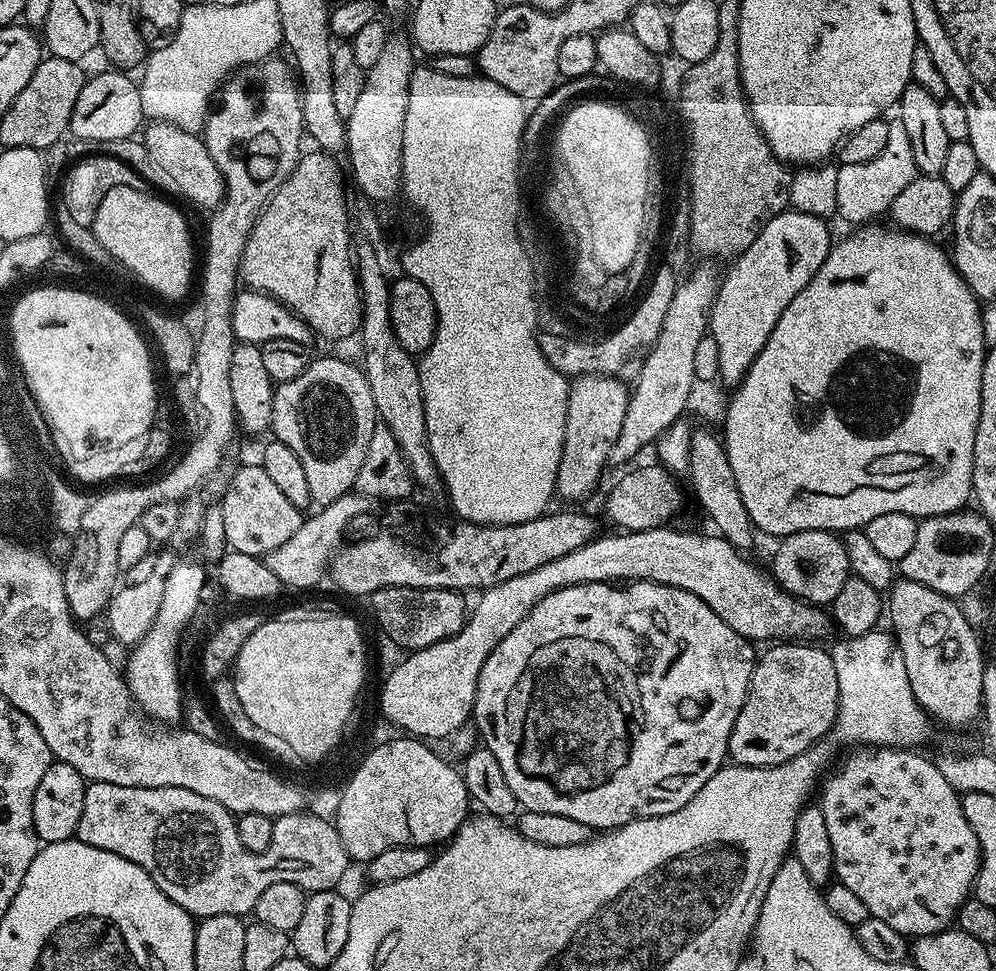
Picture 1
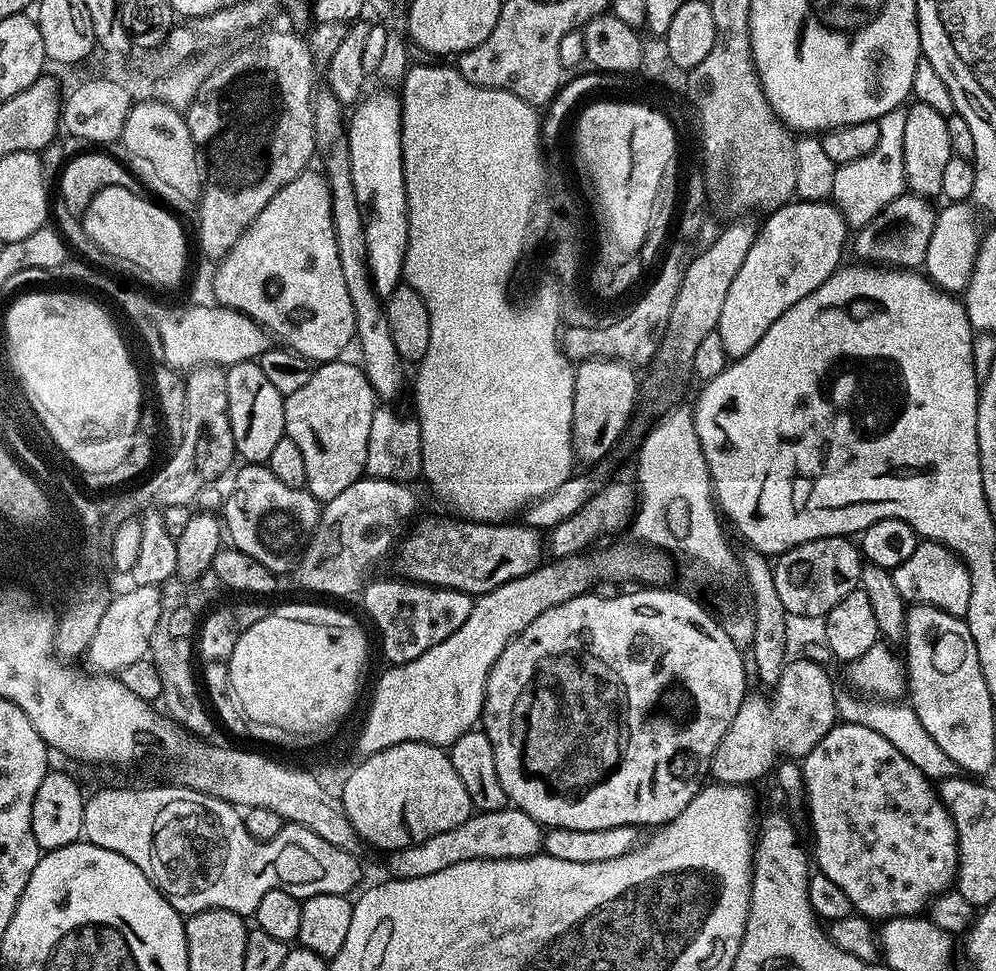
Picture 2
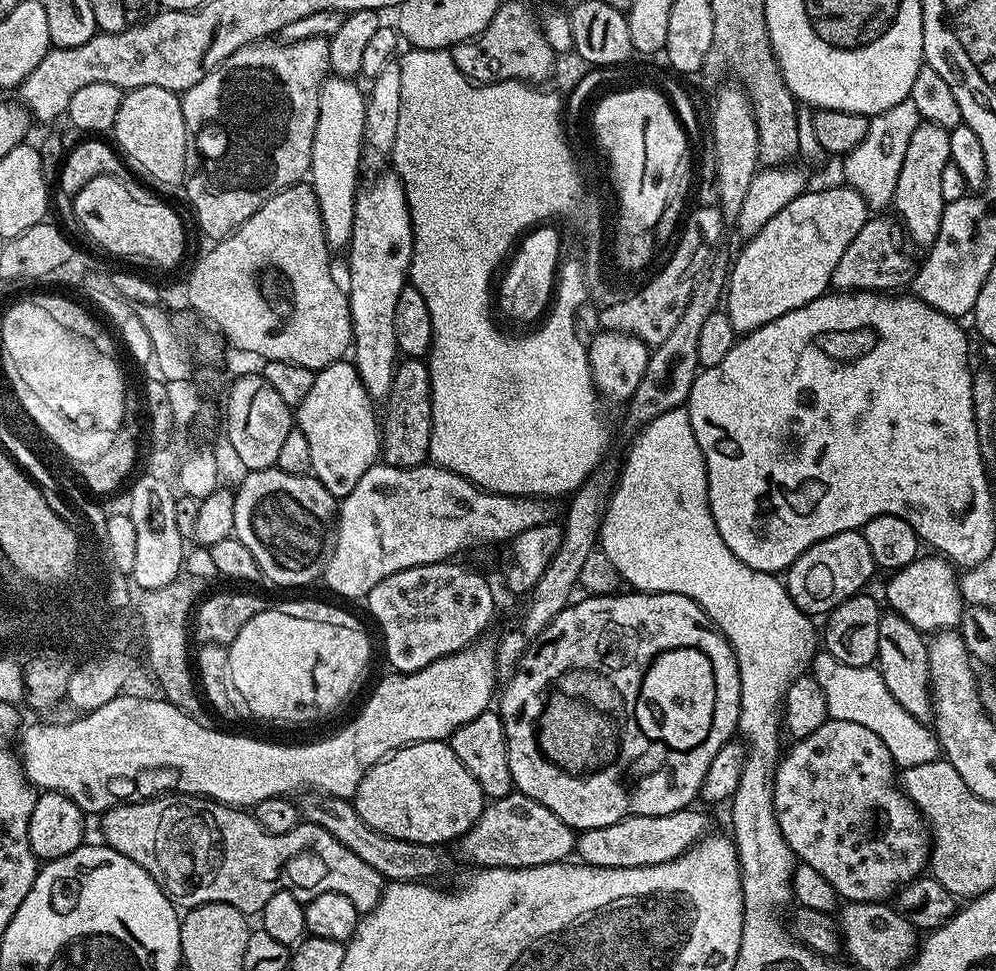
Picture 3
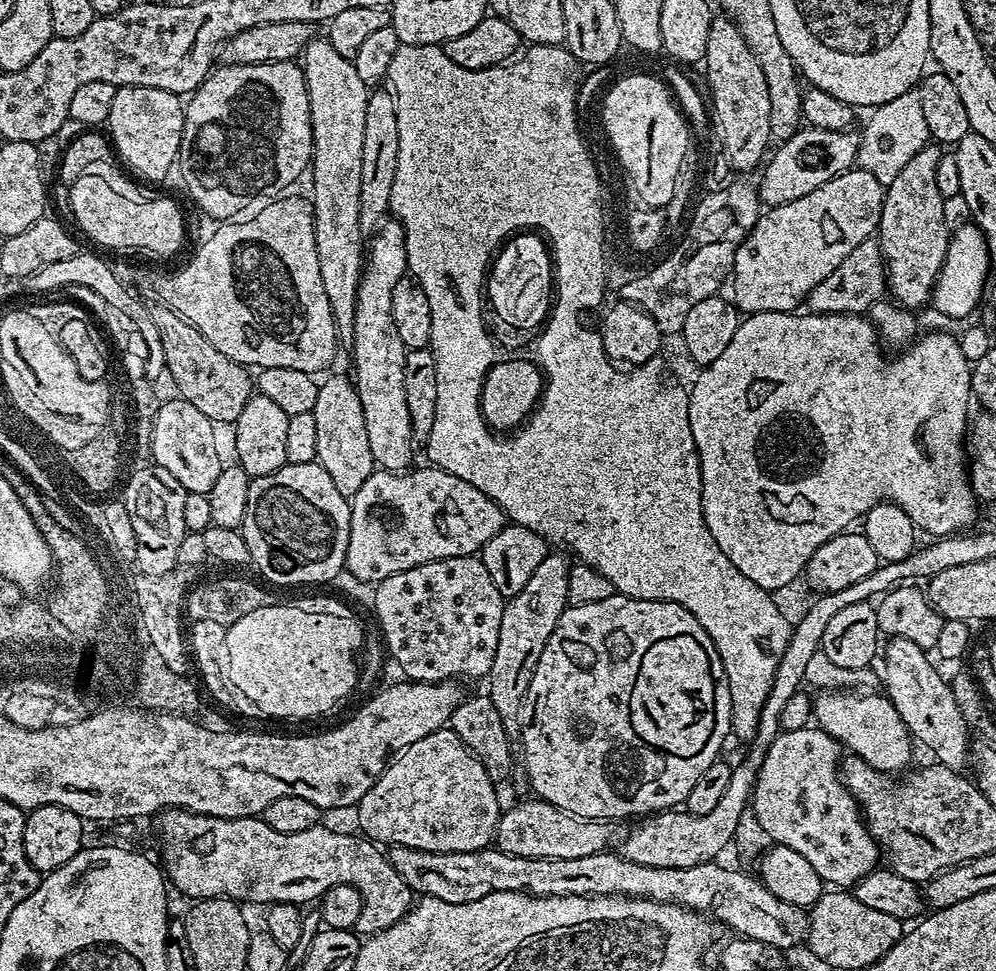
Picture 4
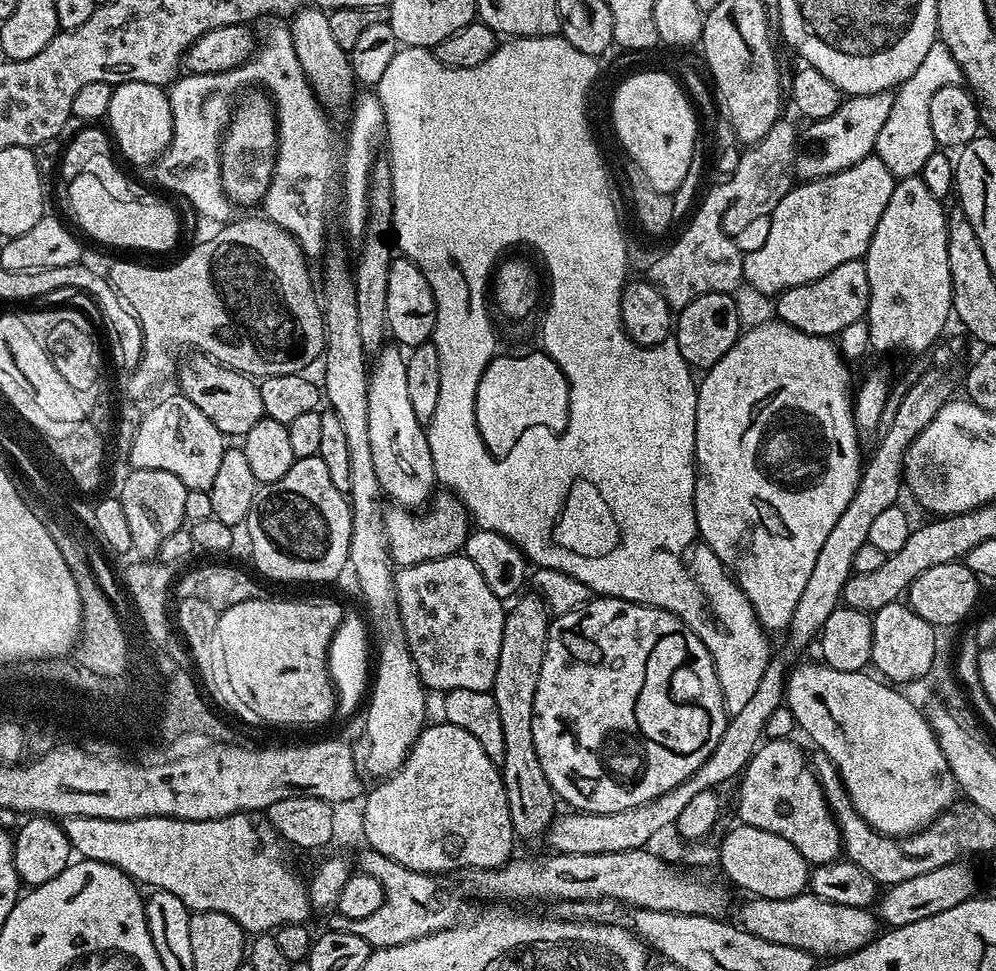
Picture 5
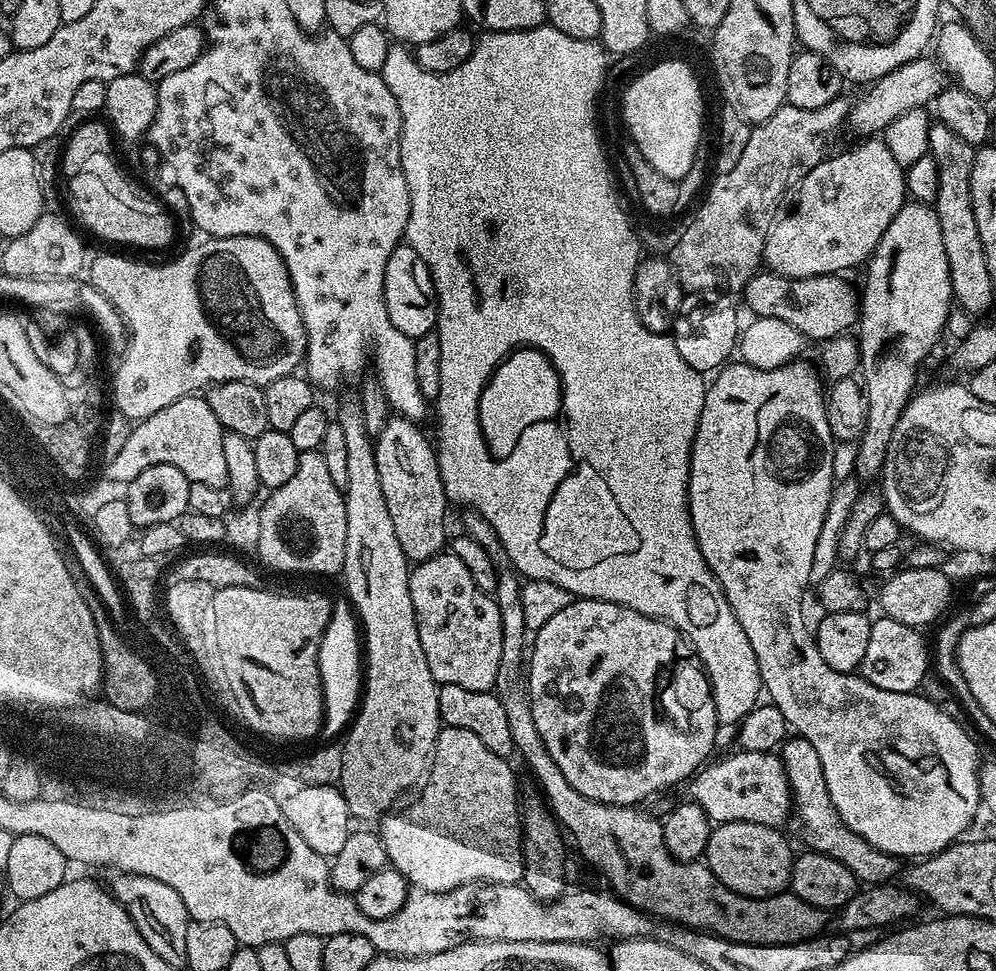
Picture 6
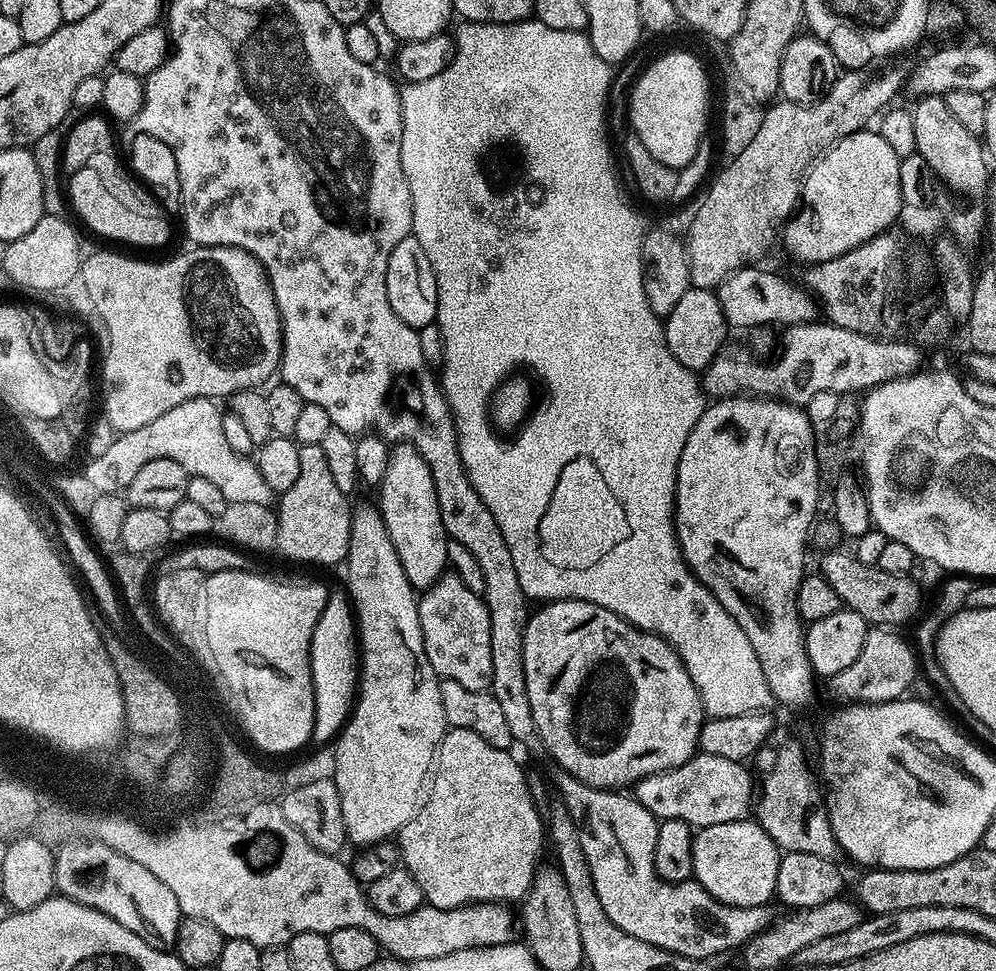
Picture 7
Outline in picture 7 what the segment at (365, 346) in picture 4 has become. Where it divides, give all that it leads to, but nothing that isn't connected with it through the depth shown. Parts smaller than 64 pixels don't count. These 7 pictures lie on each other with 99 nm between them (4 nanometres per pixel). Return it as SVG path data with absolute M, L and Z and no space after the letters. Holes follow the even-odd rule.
M396 446L388 453L386 474L378 486L380 517L384 519L390 542L398 550L398 562L406 570L406 578L417 590L429 588L439 576L445 575L448 562L448 531L442 526L438 494L430 466L412 448Z

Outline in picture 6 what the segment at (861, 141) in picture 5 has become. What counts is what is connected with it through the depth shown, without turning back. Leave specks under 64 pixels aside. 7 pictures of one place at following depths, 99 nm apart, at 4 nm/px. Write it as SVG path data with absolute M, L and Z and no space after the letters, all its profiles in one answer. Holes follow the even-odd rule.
M923 56L904 63L890 74L875 81L863 98L853 103L853 108L849 112L849 129L852 128L862 138L883 133L889 125L907 111L925 107L935 101L937 94L947 87L947 84L947 75L938 62L931 57Z

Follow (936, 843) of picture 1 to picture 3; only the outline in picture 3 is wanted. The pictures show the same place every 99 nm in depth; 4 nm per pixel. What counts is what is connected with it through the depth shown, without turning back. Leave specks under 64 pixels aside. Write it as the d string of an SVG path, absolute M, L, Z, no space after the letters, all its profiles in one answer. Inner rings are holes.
M831 718L818 726L814 734L801 736L795 743L781 755L772 780L774 814L793 857L801 864L814 866L834 886L837 897L845 901L887 901L901 884L909 884L925 871L930 855L930 833L924 815L900 787L890 750L873 730Z

